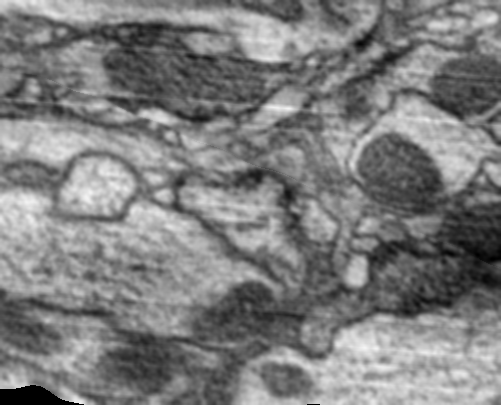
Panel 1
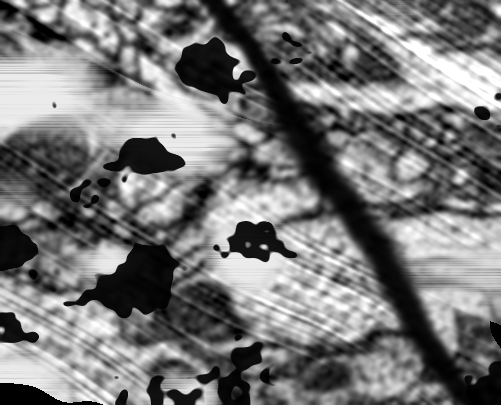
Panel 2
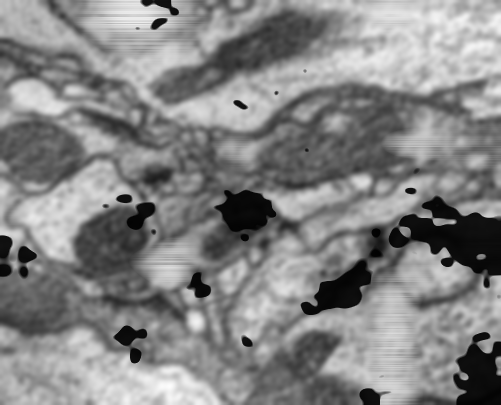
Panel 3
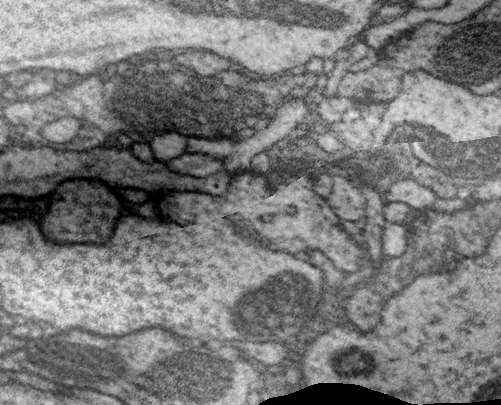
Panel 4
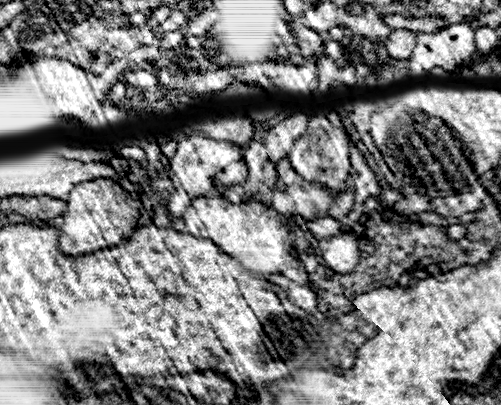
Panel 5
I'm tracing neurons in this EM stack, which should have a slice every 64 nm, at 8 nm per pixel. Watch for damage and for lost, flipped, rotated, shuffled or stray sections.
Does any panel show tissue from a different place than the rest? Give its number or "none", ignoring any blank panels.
none

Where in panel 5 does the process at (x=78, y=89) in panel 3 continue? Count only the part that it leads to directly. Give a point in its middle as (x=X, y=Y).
(x=486, y=40)

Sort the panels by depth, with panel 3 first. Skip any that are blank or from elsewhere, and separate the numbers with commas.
3, 4, 1, 2, 5

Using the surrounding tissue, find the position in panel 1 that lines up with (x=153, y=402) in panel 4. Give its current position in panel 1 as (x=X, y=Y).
(x=92, y=387)

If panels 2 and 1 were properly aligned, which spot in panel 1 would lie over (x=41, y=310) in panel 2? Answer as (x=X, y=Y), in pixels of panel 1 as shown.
(x=412, y=338)

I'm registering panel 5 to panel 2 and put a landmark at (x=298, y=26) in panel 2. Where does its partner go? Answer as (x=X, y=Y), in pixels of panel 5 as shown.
(x=196, y=16)

